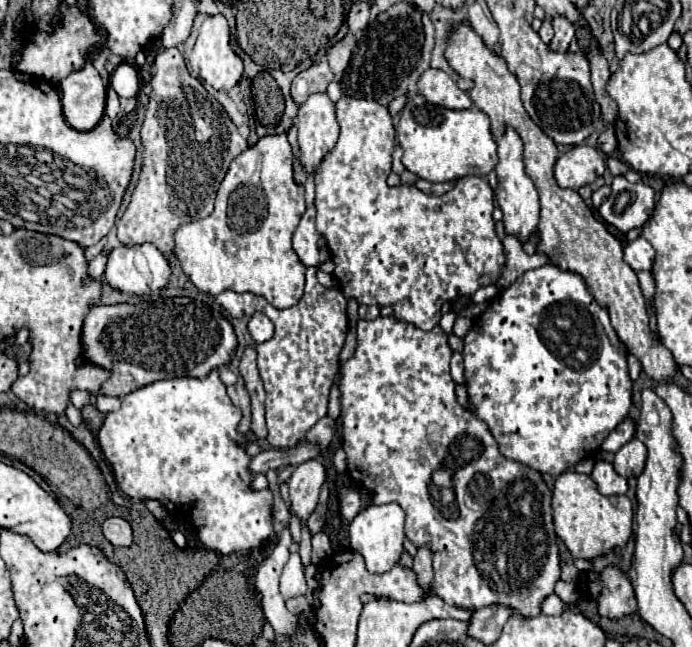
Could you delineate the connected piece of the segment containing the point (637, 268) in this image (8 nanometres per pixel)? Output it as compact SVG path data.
M636 238L634 242L630 242L624 248L624 260L626 264L634 270L634 272L642 272L642 270L650 270L652 262L654 262L656 250L652 248L652 244L646 238Z

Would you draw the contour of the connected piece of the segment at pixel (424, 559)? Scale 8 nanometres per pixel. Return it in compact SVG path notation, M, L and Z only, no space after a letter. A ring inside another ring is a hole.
M426 546L418 548L418 552L414 556L414 566L412 568L414 568L414 572L418 576L418 582L422 586L428 586L432 582L434 568L432 568L432 552L430 552L430 548L426 548Z

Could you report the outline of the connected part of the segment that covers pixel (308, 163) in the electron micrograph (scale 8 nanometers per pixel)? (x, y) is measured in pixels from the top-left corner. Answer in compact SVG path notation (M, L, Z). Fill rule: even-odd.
M312 94L296 116L300 164L306 174L316 174L318 164L334 150L338 142L338 122L334 104L326 94Z

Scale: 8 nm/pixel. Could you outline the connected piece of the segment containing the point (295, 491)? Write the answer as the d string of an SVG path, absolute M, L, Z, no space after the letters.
M308 460L300 466L290 476L290 502L292 502L292 512L298 516L298 520L308 520L308 516L314 512L318 504L318 494L320 486L326 480L326 472L320 460Z

